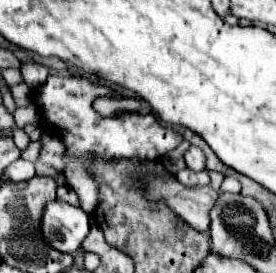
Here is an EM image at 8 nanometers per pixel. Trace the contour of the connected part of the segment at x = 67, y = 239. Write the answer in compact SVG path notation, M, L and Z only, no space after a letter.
M53 200L43 214L45 240L59 252L75 252L89 234L89 214L73 204Z

